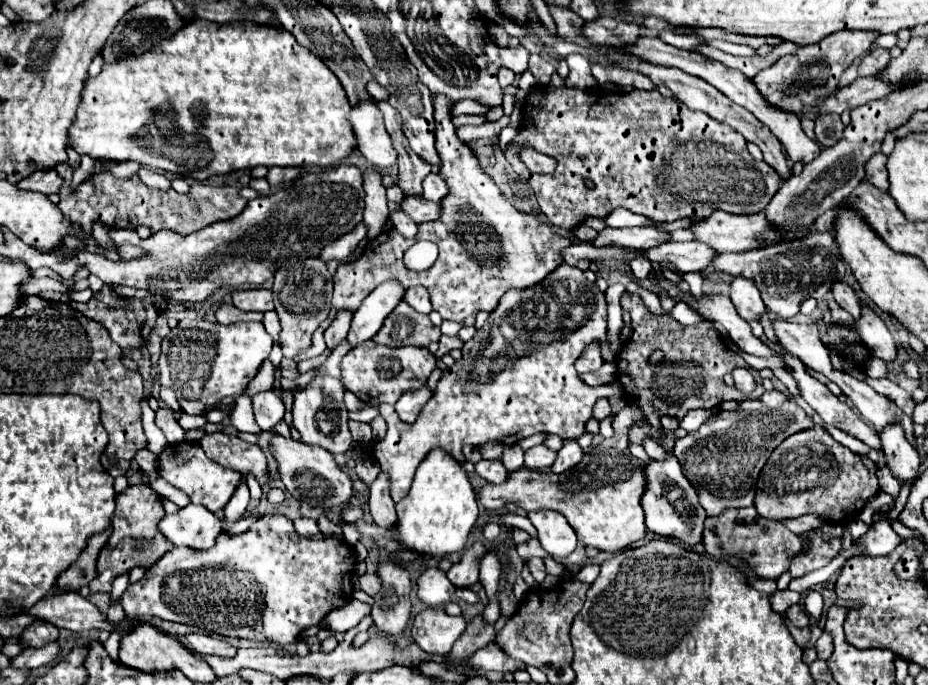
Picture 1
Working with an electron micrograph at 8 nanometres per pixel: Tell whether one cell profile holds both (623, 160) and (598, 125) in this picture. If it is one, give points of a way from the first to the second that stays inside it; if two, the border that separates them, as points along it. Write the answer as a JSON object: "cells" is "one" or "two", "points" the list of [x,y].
{"cells":"one","points":[[602,145],[607,134]]}

